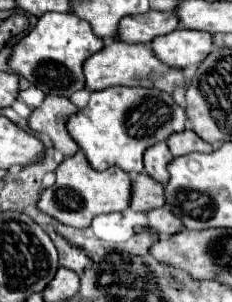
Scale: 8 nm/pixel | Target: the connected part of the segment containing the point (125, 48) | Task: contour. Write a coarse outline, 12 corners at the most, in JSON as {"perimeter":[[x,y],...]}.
{"perimeter":[[113,42],[83,64],[89,90],[173,94],[183,72],[147,44]]}

